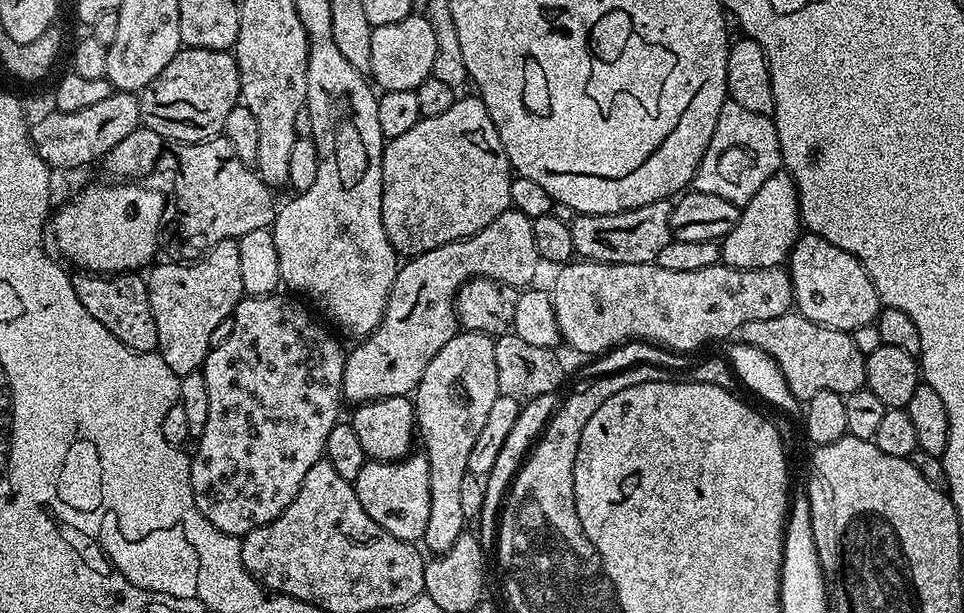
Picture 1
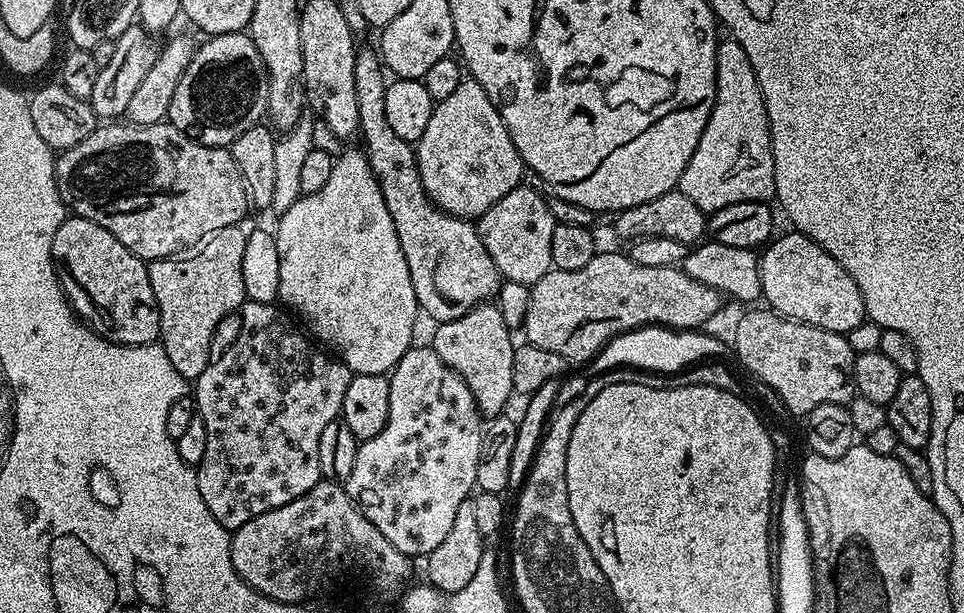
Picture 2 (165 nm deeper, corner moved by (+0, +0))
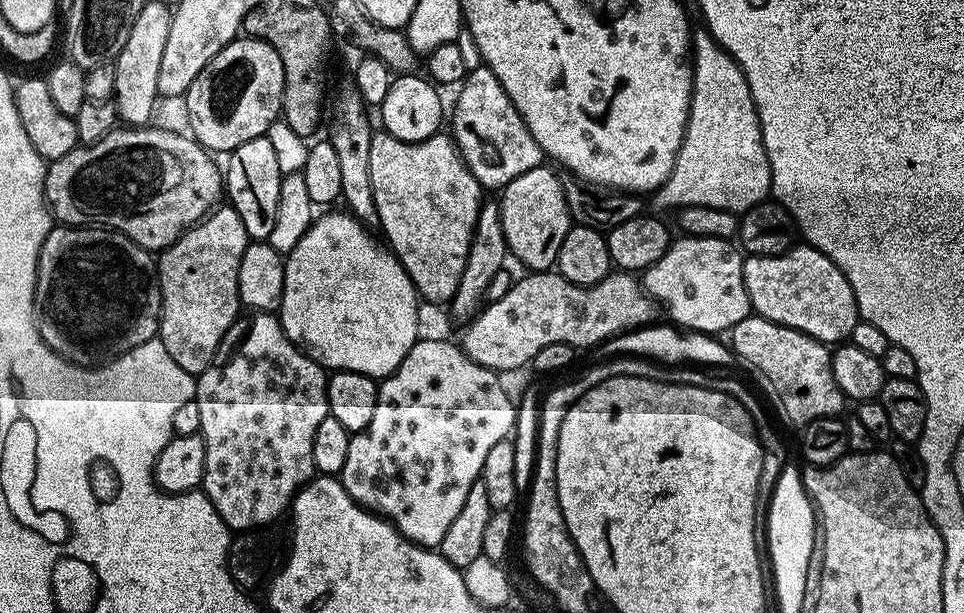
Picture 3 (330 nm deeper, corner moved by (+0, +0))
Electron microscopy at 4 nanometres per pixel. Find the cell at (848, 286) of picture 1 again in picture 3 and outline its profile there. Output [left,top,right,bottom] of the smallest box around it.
[744,246,858,346]

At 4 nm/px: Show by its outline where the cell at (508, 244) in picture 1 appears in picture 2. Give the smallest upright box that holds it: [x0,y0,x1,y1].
[478,186,556,286]

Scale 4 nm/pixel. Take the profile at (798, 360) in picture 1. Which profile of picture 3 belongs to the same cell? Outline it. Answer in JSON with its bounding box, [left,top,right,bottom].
[730,314,846,426]

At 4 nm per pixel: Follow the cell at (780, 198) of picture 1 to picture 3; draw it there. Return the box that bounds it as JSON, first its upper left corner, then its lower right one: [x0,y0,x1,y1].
[642,235,752,334]

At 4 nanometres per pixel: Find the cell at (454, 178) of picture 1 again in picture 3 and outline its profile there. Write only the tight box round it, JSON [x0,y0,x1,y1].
[450,66,545,190]

